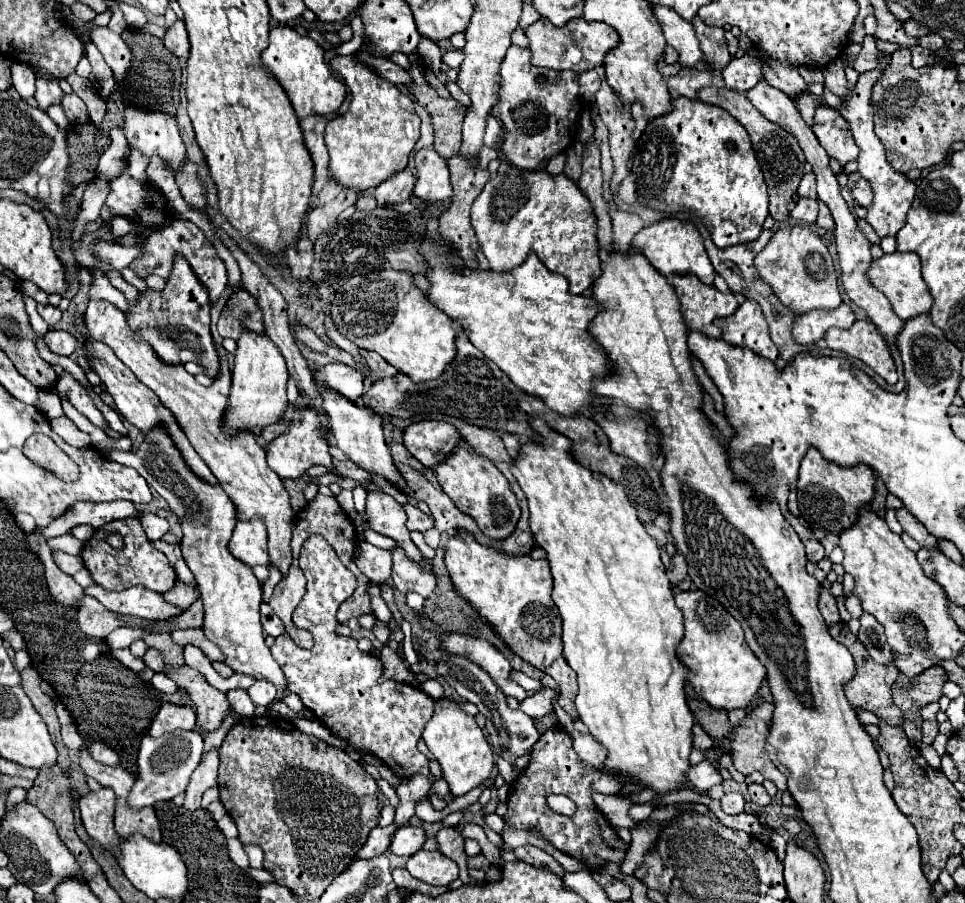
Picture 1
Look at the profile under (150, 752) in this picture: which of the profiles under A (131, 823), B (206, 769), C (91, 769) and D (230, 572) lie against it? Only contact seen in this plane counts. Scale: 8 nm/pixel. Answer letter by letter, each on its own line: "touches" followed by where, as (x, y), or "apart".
A: touches (137, 807)
B: touches (193, 772)
C: touches (132, 786)
D: apart

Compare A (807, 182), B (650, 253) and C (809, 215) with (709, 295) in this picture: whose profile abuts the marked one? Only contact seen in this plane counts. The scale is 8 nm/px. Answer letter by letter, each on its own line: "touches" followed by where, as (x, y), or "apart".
A: apart
B: touches (694, 275)
C: apart

